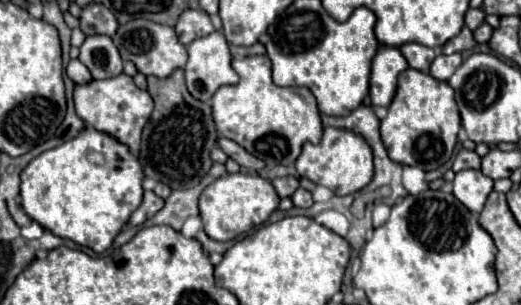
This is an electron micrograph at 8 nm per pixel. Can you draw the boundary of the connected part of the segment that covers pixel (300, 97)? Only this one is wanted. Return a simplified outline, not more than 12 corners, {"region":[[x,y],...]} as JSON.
{"region":[[268,56],[212,96],[212,118],[268,166],[320,142],[308,88],[276,86]]}

